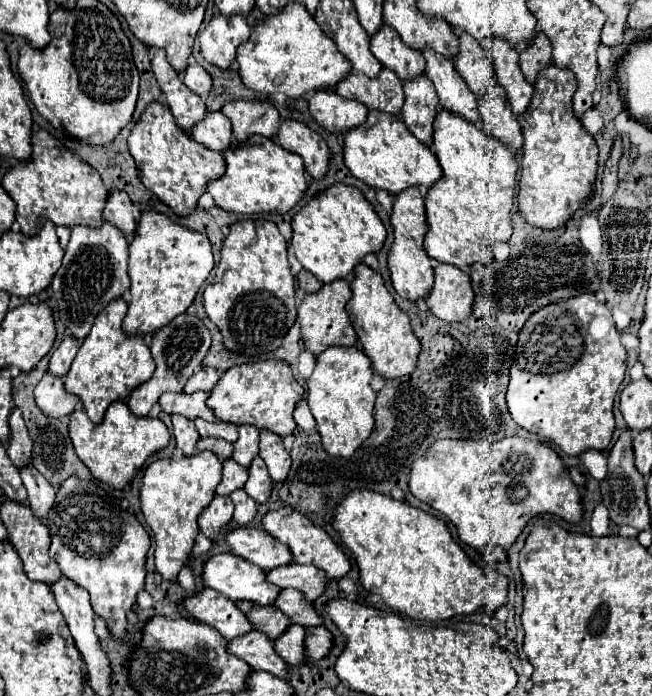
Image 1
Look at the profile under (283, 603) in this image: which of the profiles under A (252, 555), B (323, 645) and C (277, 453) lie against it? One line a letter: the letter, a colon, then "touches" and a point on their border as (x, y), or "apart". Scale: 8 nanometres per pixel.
A: apart
B: touches (314, 625)
C: apart

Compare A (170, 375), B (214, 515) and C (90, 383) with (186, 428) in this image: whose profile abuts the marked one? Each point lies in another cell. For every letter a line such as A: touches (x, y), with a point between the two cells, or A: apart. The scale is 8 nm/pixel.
A: apart
B: apart
C: apart

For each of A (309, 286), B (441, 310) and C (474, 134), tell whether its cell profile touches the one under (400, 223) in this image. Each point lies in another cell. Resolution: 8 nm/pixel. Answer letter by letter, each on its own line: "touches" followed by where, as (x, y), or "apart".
A: apart
B: touches (432, 283)
C: touches (426, 233)

